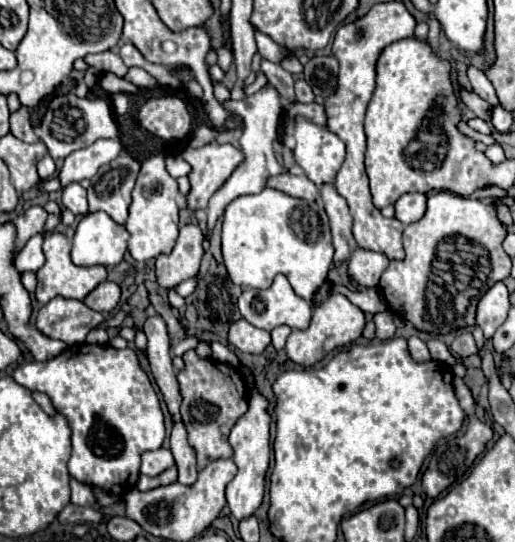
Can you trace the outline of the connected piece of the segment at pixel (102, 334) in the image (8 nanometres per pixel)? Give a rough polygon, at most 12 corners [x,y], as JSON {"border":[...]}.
{"border":[[98,327],[88,333],[85,342],[104,345],[109,336]]}

